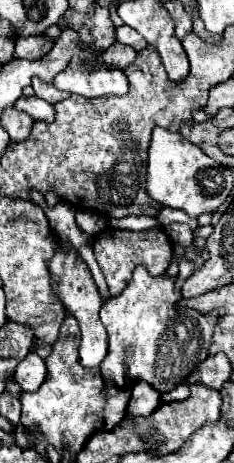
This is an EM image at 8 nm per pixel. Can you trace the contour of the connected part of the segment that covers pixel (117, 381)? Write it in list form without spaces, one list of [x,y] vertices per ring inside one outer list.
[[[140,265],[134,269],[128,287],[118,297],[112,297],[102,305],[100,319],[108,331],[110,349],[100,371],[108,387],[122,387],[126,381],[140,379],[158,393],[168,393],[176,385],[184,383],[194,367],[208,357],[218,317],[216,313],[200,315],[194,309],[176,307],[180,299],[180,293],[174,291],[174,279],[166,275],[150,277],[146,267]]]

